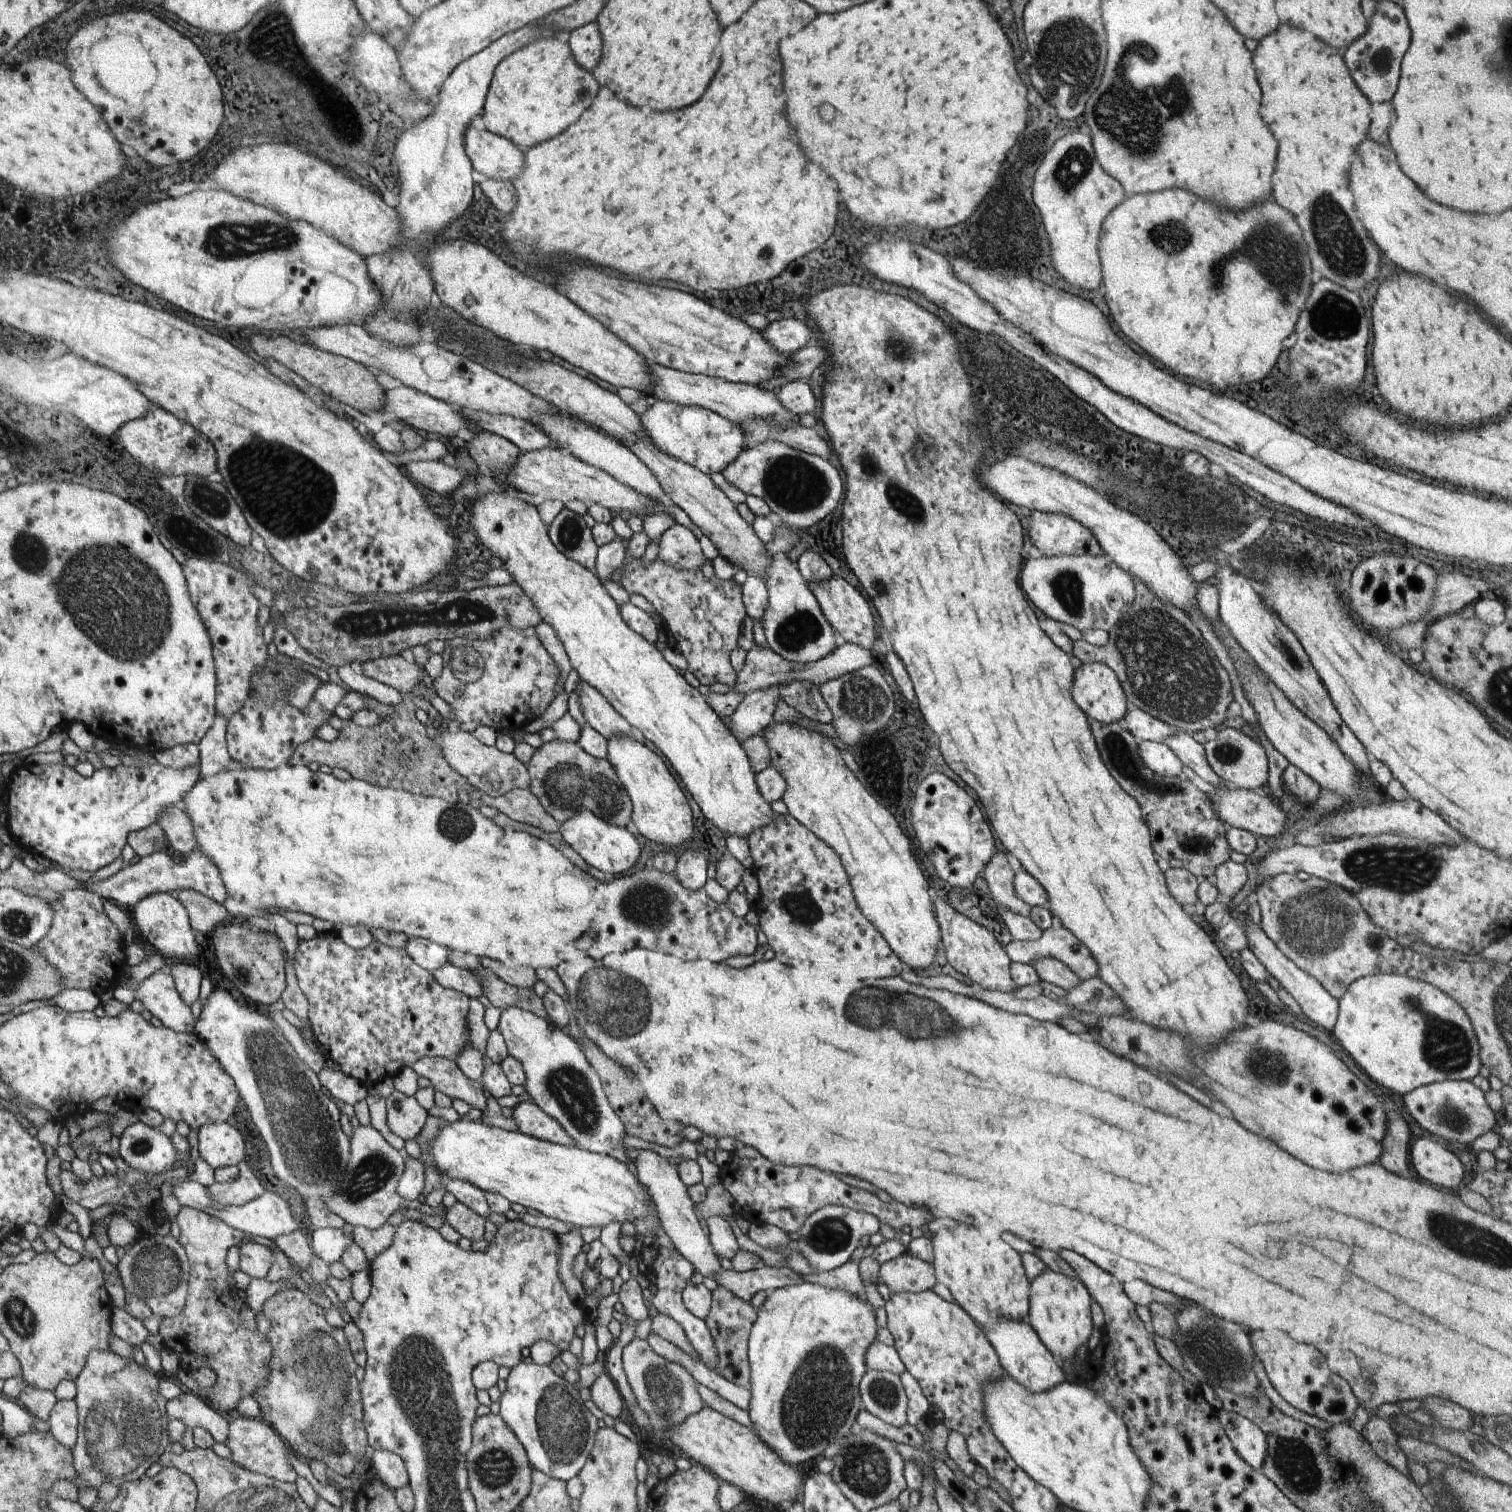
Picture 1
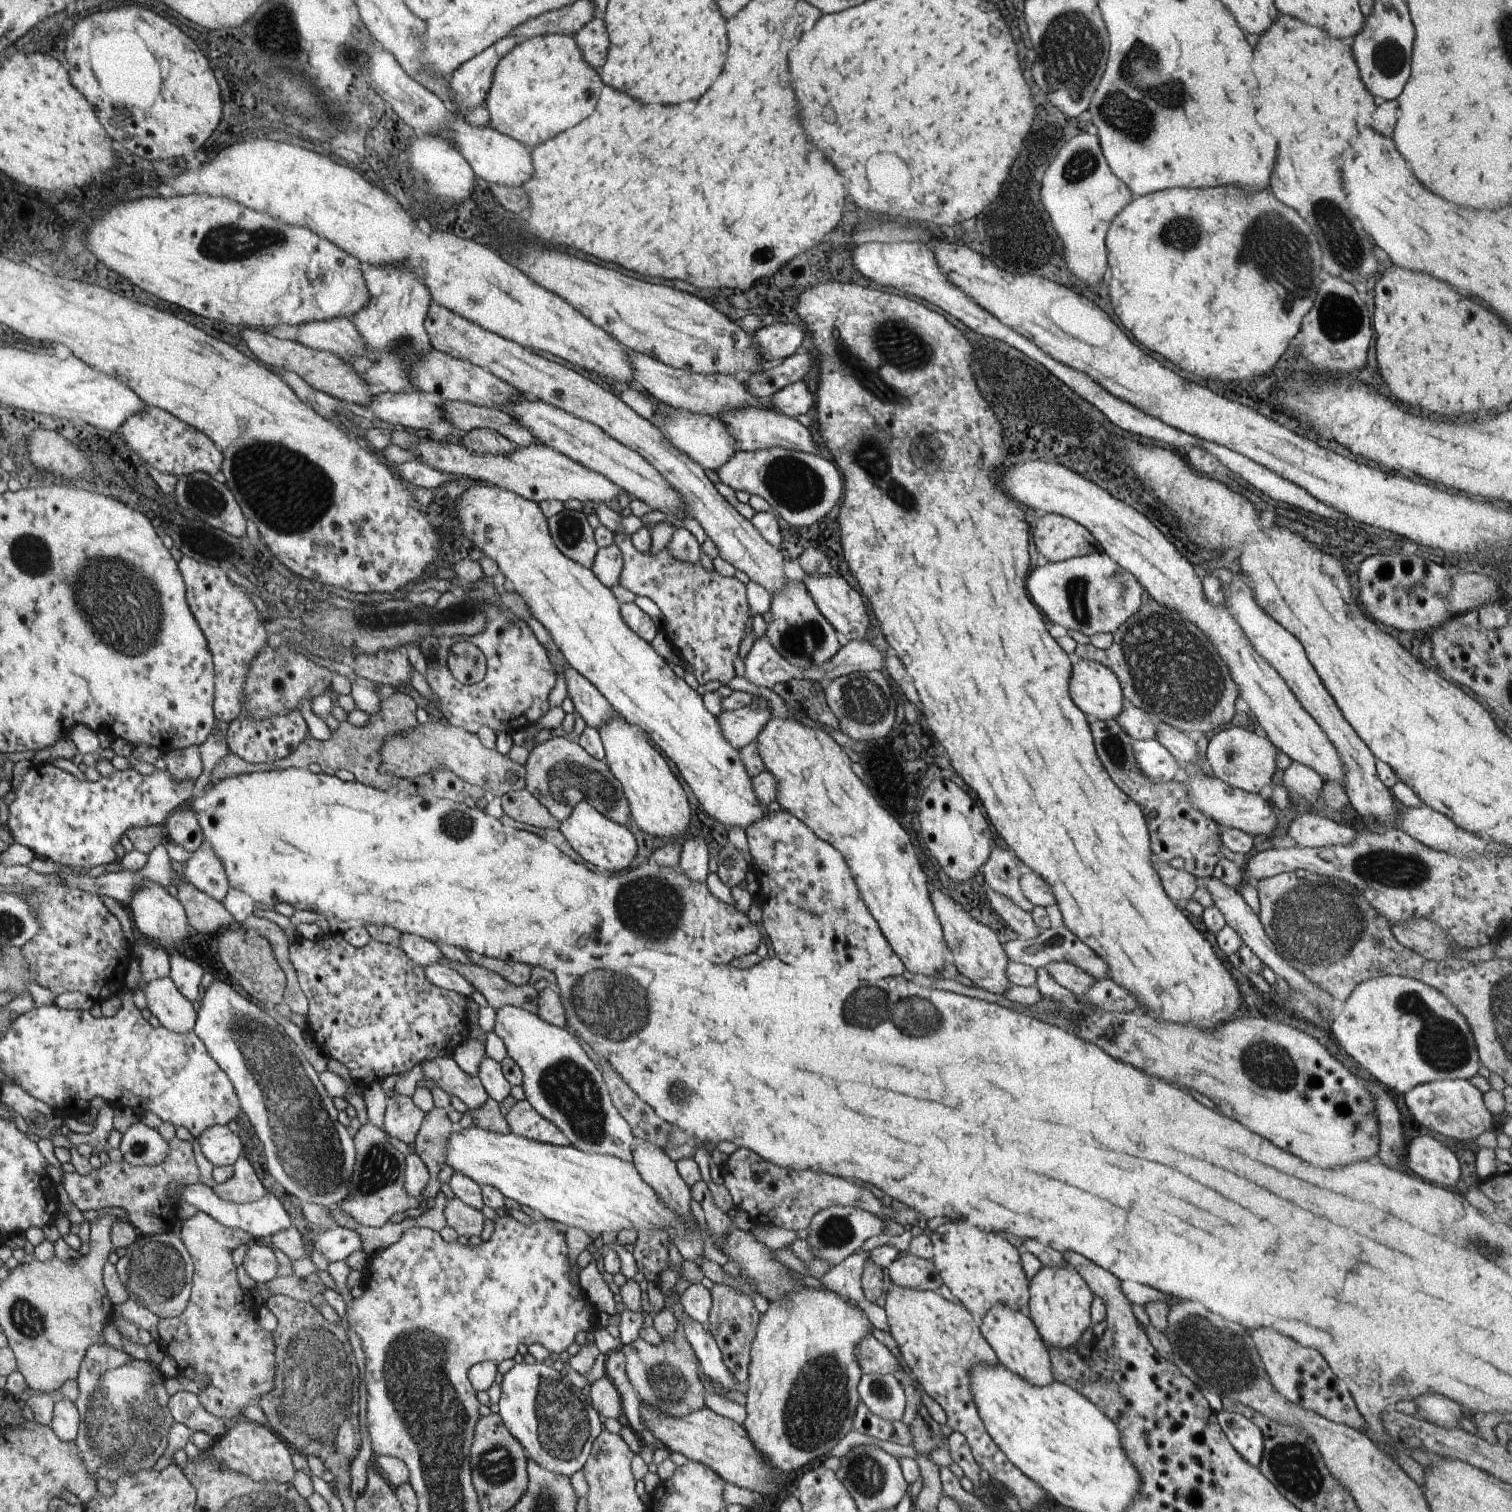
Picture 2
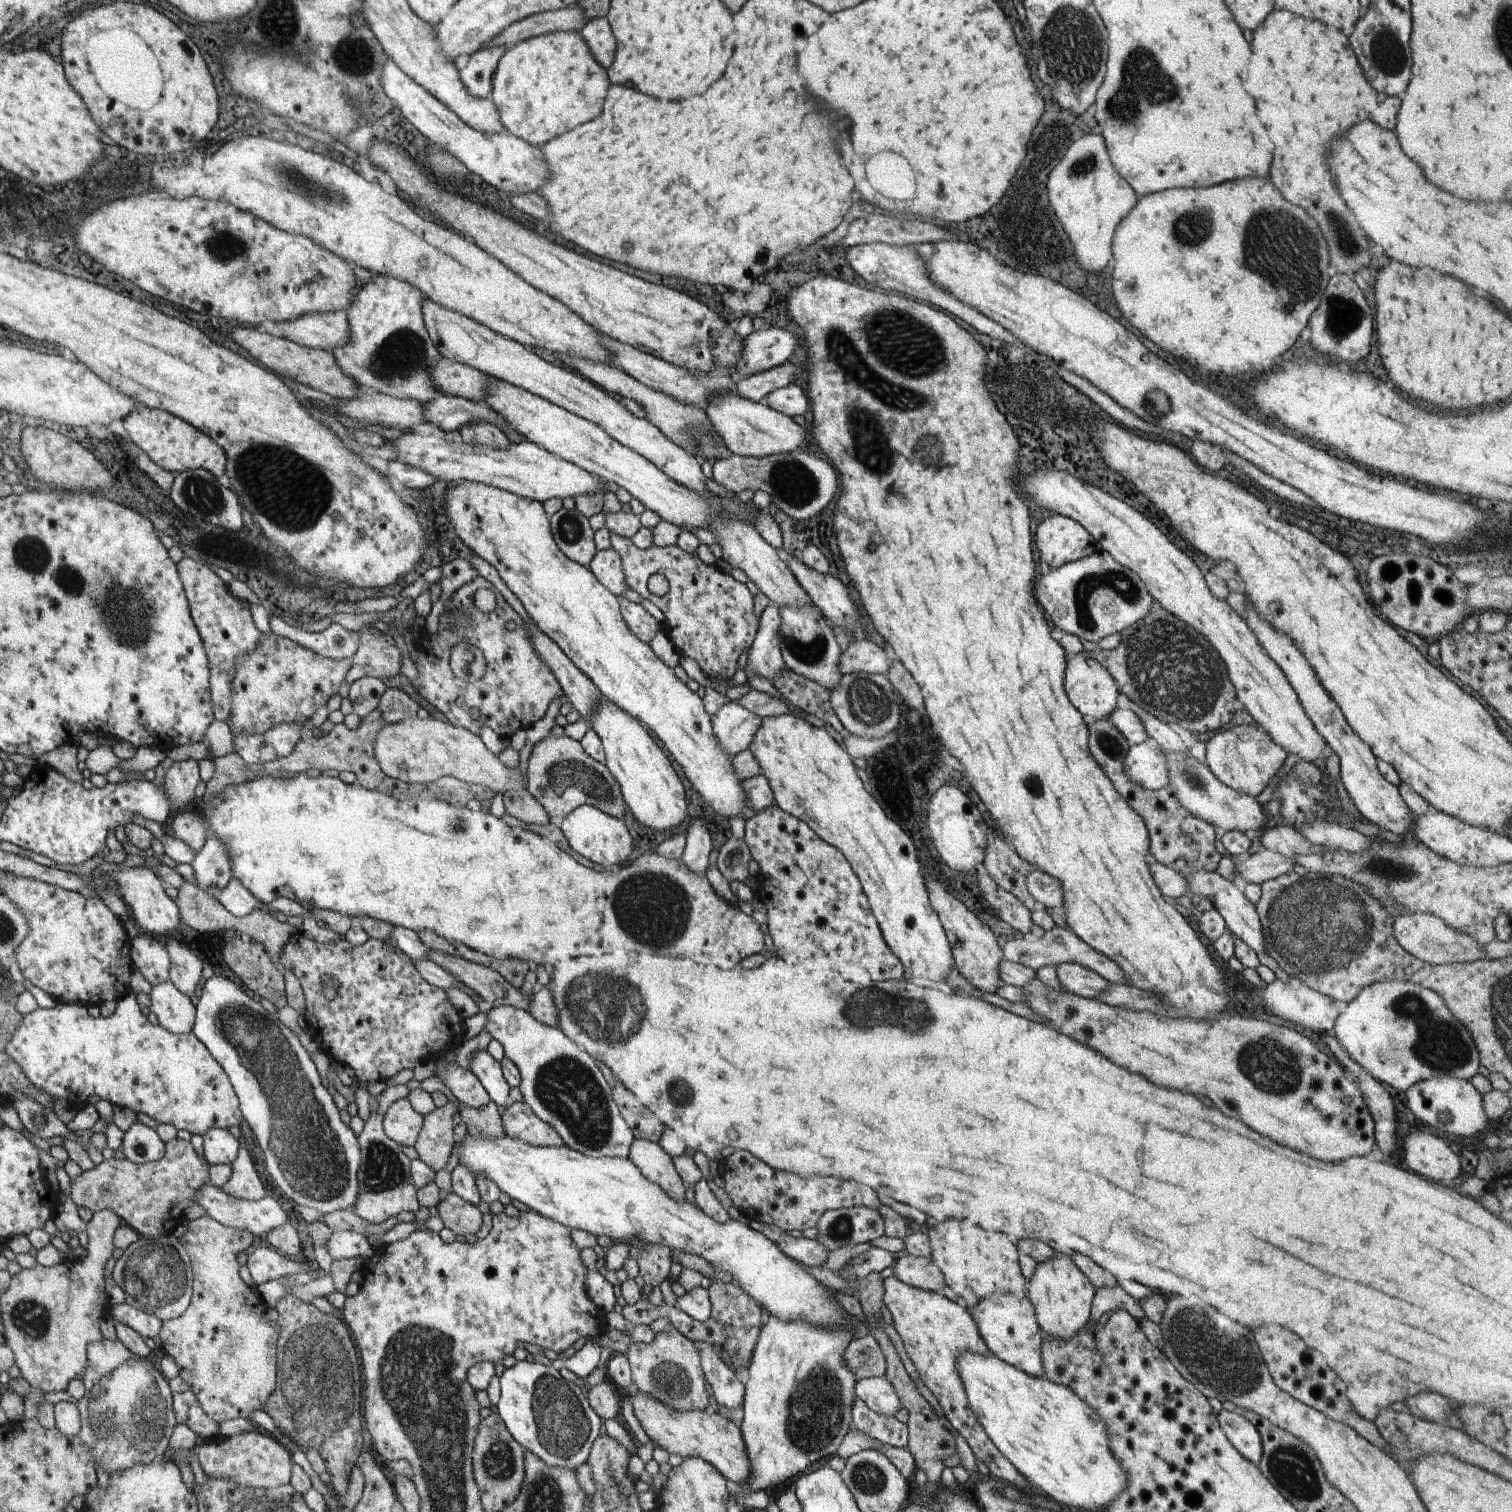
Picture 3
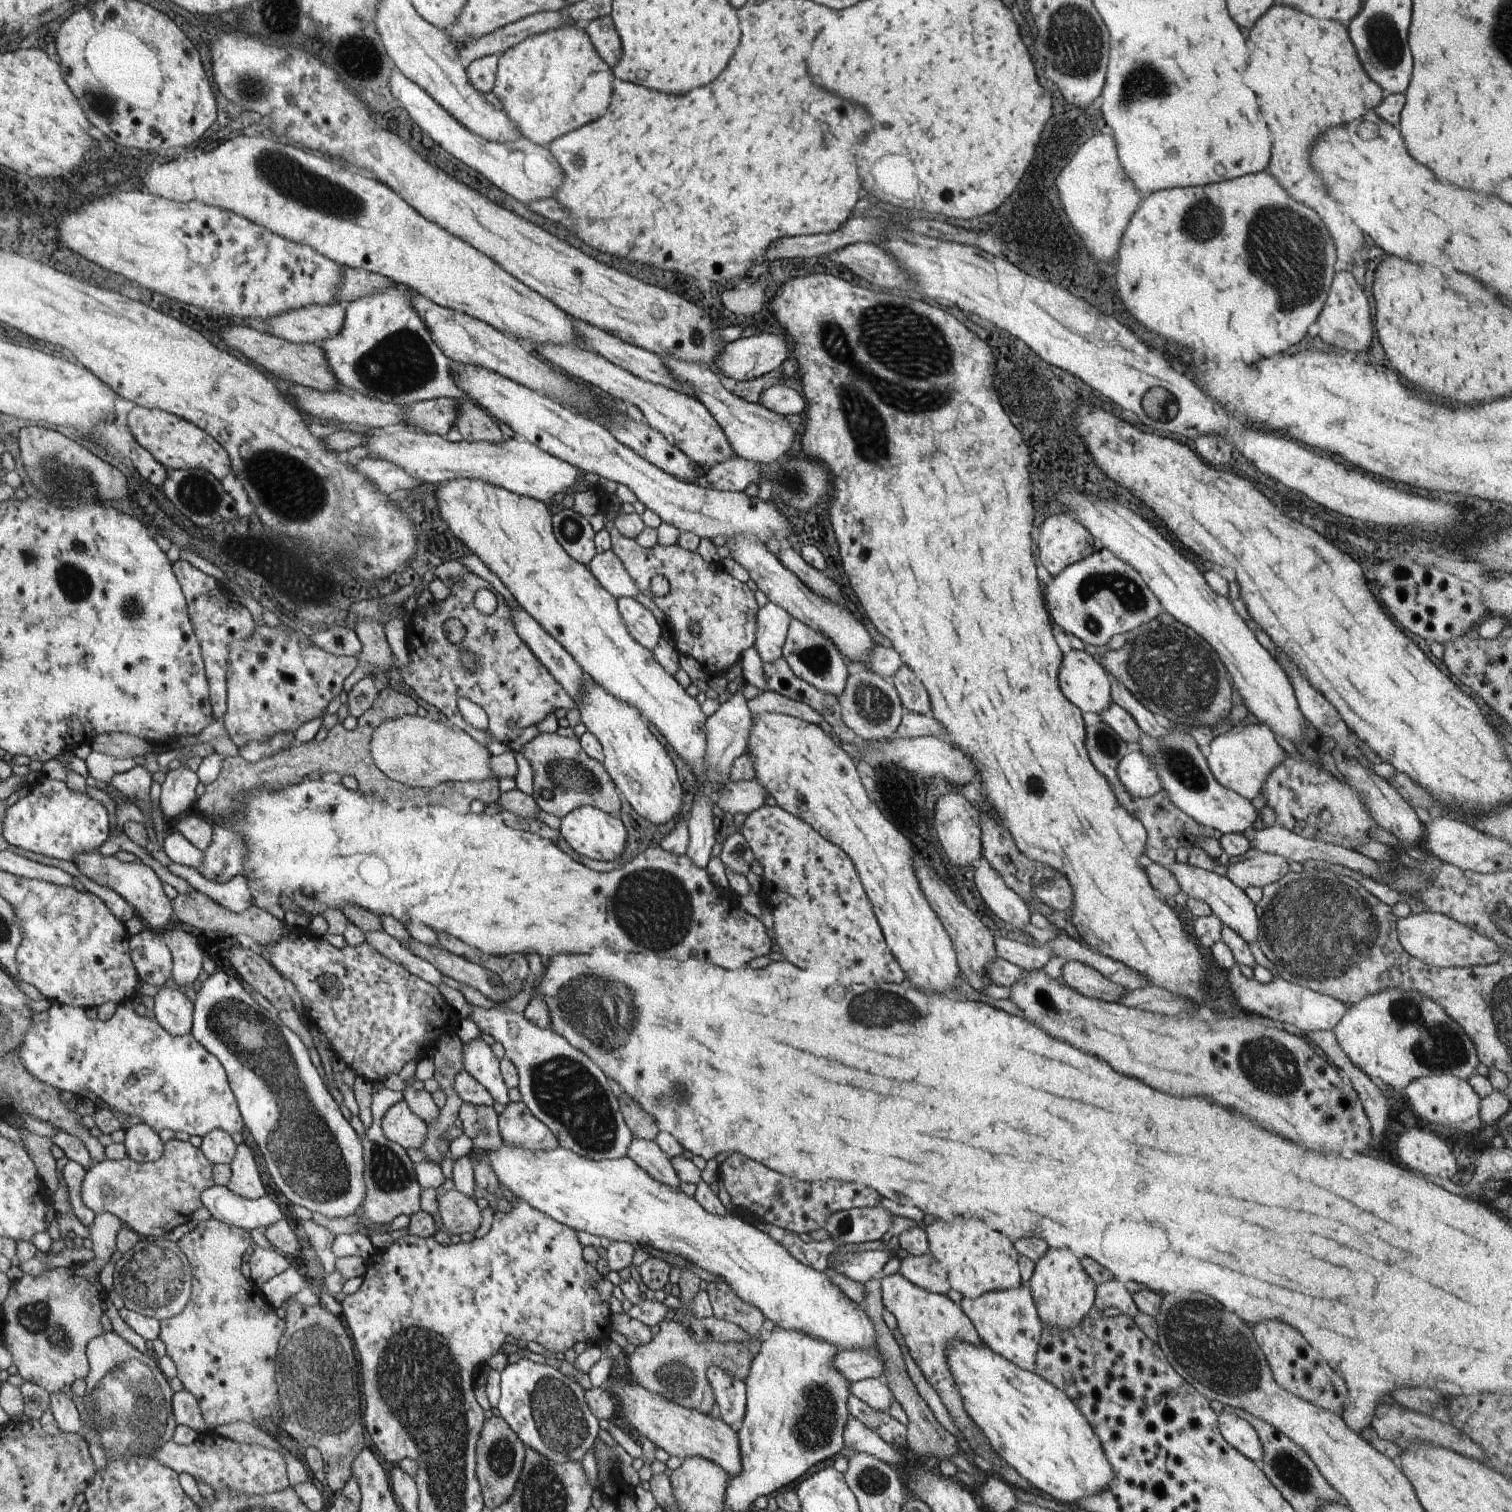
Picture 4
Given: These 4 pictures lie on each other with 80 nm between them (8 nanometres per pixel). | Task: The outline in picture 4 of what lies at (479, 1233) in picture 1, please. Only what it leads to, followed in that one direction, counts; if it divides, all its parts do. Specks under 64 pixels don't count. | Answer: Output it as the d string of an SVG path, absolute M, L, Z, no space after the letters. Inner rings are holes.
M458 1189L439 1191L439 1215L444 1227L451 1235L474 1234L480 1226L480 1208L472 1197L462 1194Z

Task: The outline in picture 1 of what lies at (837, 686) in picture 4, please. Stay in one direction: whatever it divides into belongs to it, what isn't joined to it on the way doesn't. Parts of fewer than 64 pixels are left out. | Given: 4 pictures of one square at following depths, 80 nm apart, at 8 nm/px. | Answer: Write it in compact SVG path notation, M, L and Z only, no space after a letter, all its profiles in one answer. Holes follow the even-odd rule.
M788 557L774 558L762 579L767 586L769 603L763 619L768 646L782 658L797 663L822 661L836 650L833 626L826 620L821 606L800 574L796 564Z

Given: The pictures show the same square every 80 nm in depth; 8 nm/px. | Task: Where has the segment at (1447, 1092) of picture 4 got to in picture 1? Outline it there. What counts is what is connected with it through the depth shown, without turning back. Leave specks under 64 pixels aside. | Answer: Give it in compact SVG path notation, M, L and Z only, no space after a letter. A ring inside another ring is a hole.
M1438 1081L1416 1087L1403 1096L1412 1118L1428 1132L1442 1136L1450 1142L1471 1144L1482 1134L1494 1130L1496 1113L1490 1108L1483 1090L1472 1081Z

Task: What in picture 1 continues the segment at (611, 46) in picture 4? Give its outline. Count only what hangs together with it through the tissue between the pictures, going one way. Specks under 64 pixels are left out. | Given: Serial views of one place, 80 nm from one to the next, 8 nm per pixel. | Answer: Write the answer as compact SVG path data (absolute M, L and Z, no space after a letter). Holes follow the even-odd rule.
M592 21L567 35L575 58L585 69L593 71L603 58L604 38L598 21Z

